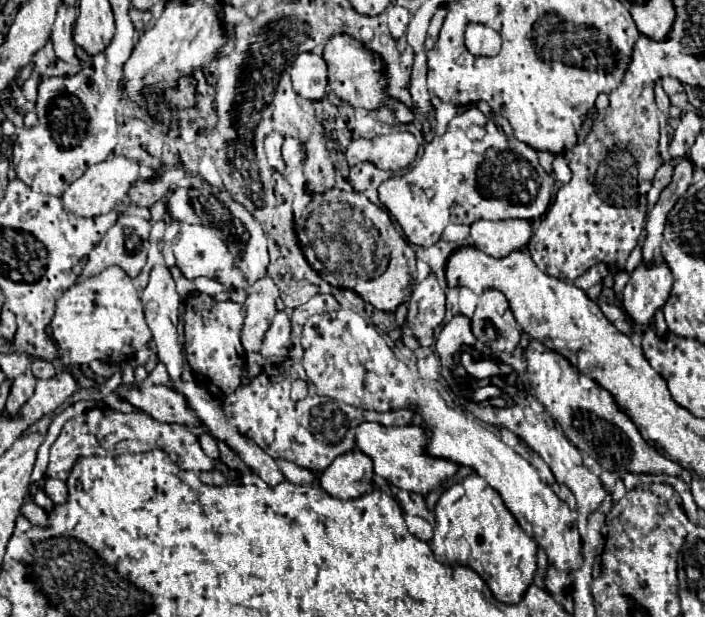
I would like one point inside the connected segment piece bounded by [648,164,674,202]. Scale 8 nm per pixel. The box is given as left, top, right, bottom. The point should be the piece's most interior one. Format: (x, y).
(664, 173)

